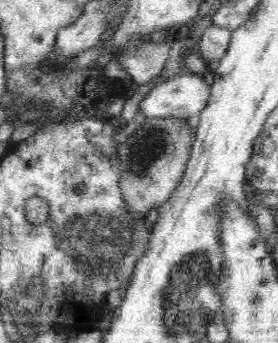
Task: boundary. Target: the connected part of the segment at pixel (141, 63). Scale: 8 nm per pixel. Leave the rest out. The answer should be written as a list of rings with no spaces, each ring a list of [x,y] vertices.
[[[168,34],[165,42],[154,43],[151,41],[130,52],[115,51],[110,56],[117,56],[117,60],[131,77],[130,81],[138,86],[145,85],[161,74],[163,66],[169,58],[171,42],[173,42],[172,34]]]

